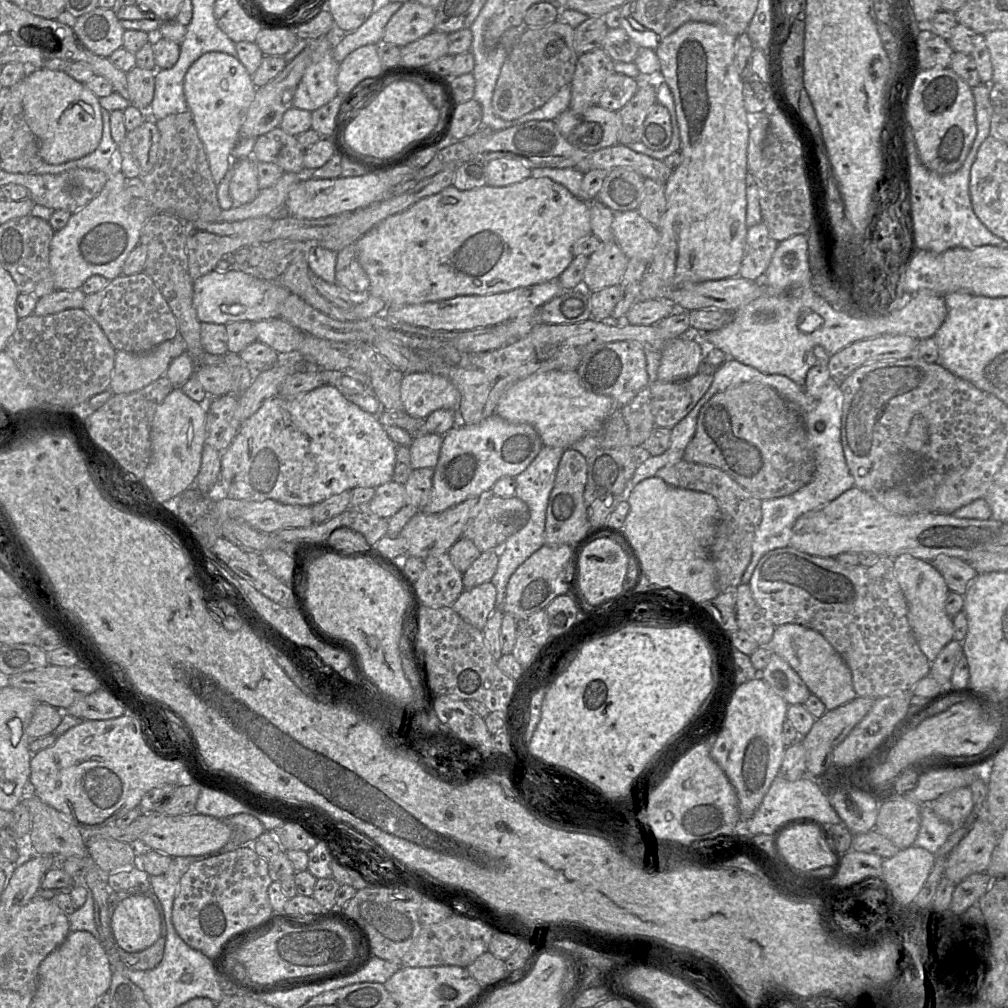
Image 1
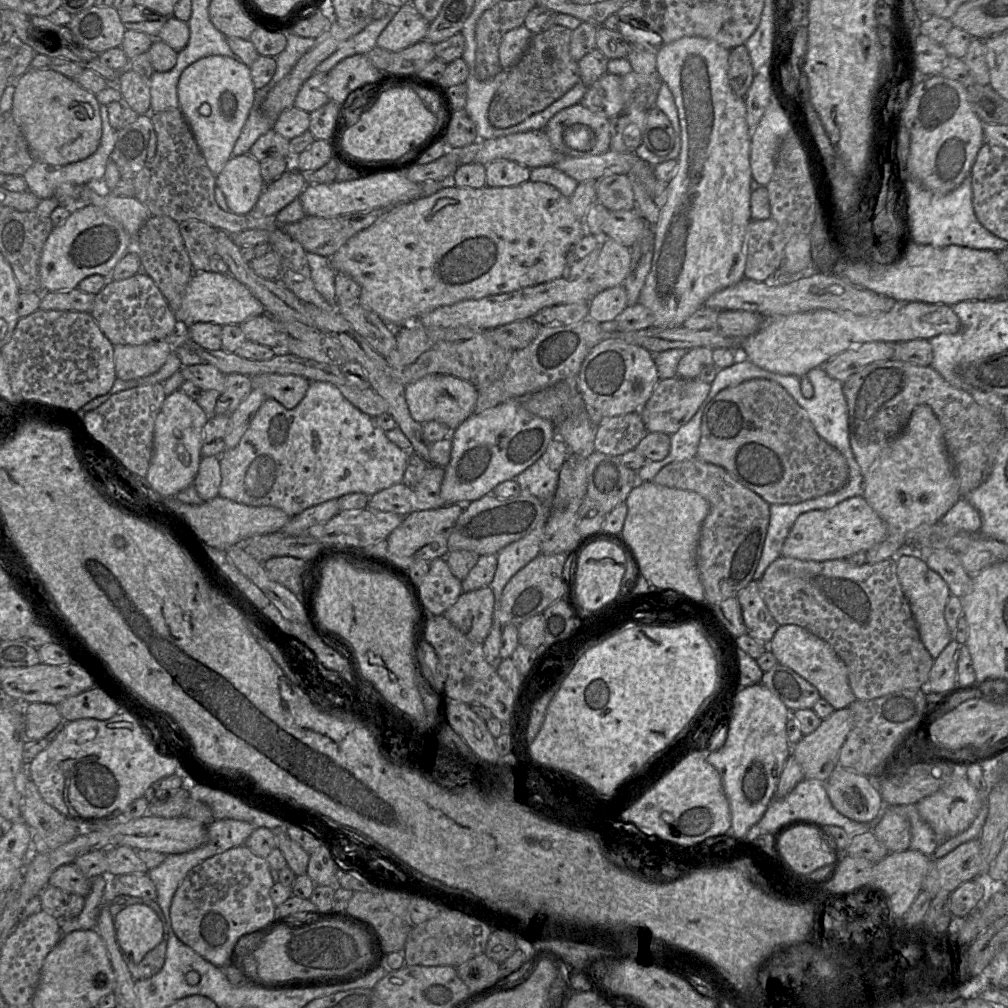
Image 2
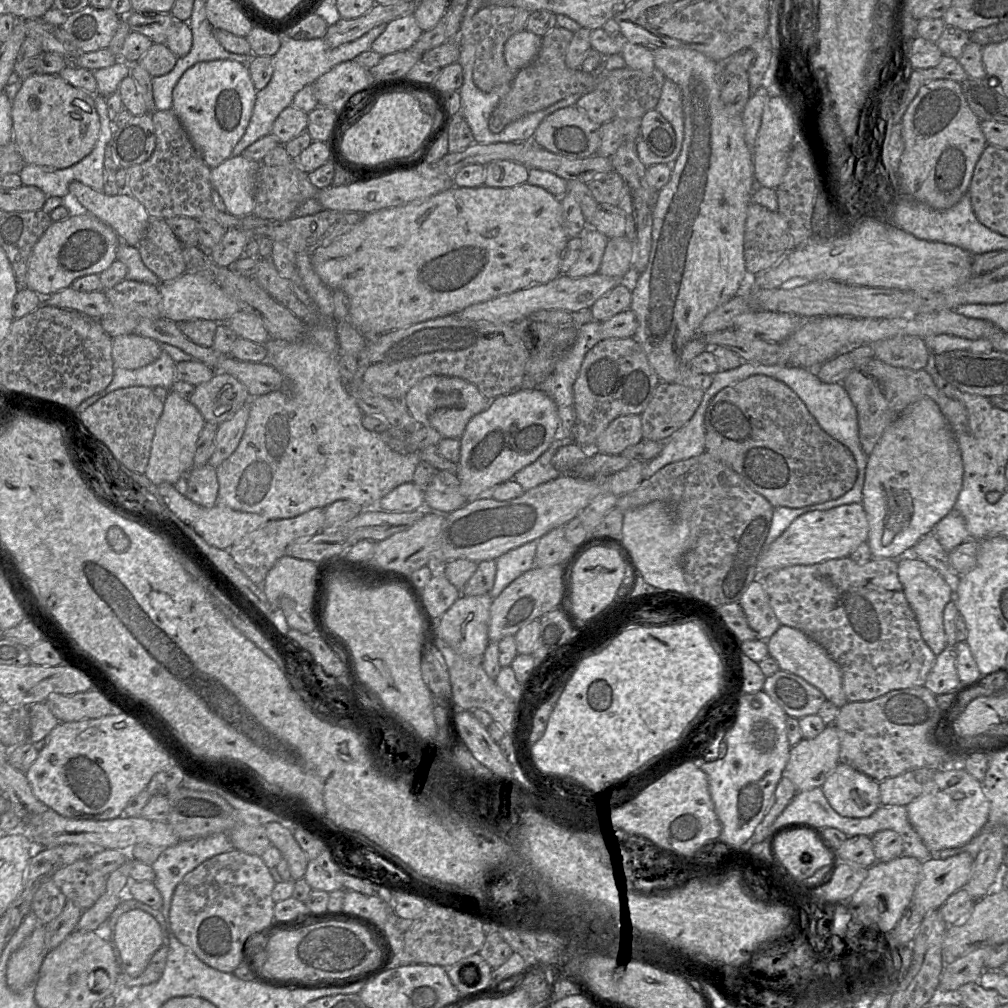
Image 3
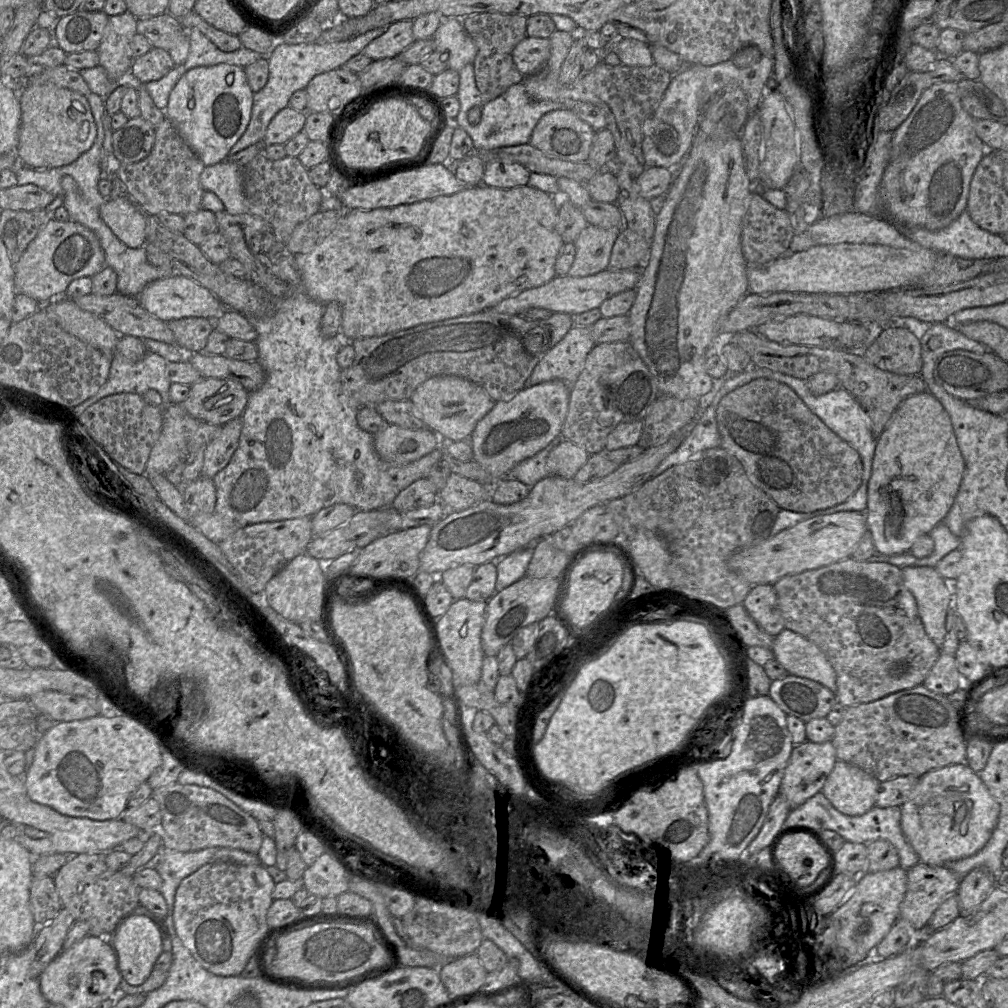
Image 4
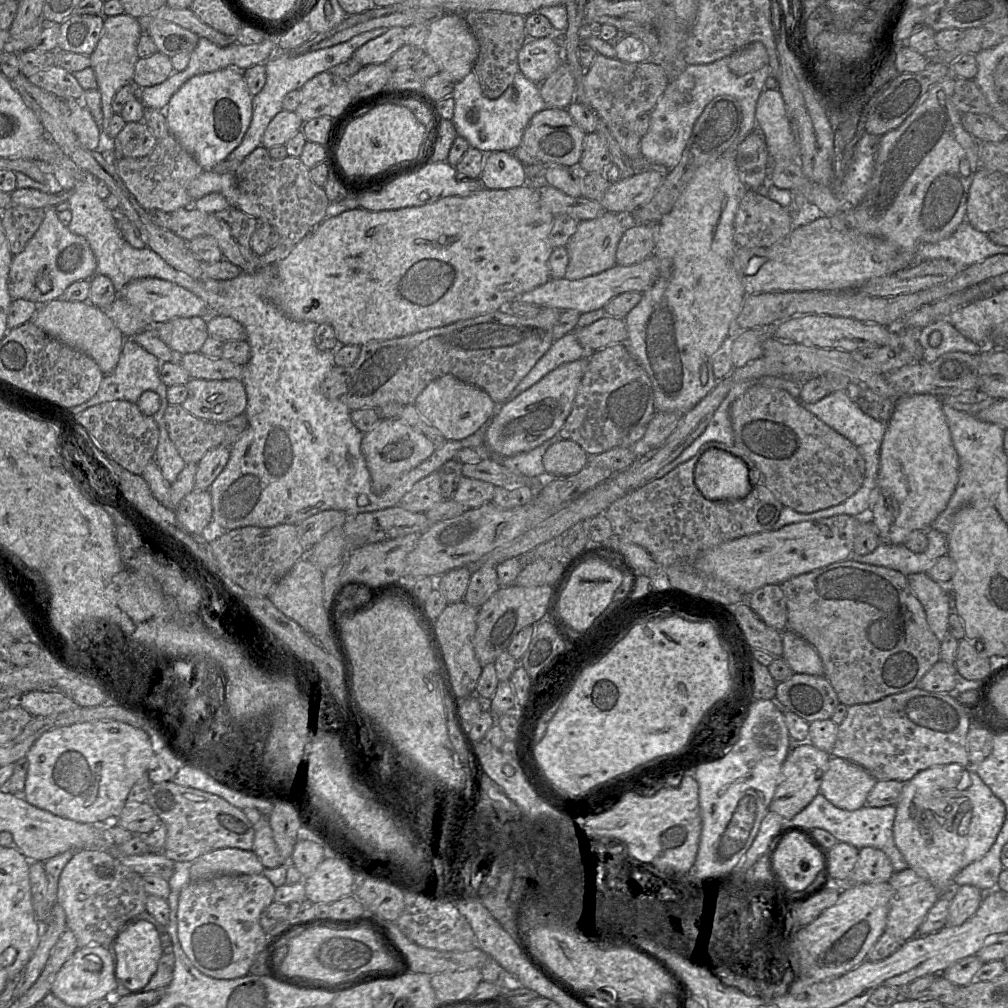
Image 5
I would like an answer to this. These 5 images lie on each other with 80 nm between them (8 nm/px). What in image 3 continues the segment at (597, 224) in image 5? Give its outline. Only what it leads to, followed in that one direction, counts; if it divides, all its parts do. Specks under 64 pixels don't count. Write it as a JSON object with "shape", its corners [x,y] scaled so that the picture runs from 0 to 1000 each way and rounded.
{"shape":[[[584,225],[577,232],[577,250],[563,273],[567,276],[593,271],[604,236]]]}

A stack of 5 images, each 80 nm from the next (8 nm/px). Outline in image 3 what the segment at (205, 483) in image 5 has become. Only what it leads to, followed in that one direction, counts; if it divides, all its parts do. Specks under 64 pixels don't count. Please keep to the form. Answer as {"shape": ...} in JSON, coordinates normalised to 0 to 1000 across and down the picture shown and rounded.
{"shape":[[[248,398],[242,401],[229,415],[218,420],[213,433],[213,446],[206,459],[215,464],[236,443],[244,425]]]}

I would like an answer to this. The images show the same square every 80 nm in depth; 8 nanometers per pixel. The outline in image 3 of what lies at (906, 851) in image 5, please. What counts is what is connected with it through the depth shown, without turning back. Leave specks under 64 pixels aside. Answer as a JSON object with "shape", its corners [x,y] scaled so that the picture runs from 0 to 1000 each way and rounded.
{"shape":[[[954,760],[930,763],[917,786],[899,799],[903,817],[924,845],[959,837],[978,817],[982,798],[974,778]]]}

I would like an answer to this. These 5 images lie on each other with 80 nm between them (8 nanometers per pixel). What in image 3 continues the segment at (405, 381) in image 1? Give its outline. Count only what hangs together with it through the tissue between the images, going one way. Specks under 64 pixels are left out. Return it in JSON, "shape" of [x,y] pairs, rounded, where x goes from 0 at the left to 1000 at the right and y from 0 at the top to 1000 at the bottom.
{"shape":[[[440,372],[420,375],[404,389],[401,397],[406,410],[416,422],[433,426],[438,435],[450,436],[457,435],[467,415],[482,407],[487,398],[469,380]]]}

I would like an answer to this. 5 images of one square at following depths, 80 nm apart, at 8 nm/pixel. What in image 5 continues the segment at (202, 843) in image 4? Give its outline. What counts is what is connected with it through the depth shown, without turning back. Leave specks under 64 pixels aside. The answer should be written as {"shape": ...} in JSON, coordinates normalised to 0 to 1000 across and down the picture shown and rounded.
{"shape":[[[164,775],[150,779],[145,797],[166,821],[161,846],[174,855],[191,854],[215,842],[236,841],[247,844],[251,841],[251,817],[240,803],[213,788]]]}

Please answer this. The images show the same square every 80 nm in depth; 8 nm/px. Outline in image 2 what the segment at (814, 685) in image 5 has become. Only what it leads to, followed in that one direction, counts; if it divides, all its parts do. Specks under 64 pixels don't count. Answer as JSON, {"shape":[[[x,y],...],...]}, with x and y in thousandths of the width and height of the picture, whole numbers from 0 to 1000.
{"shape":[[[774,658],[757,668],[755,678],[764,684],[784,705],[806,702],[814,691],[809,681]]]}

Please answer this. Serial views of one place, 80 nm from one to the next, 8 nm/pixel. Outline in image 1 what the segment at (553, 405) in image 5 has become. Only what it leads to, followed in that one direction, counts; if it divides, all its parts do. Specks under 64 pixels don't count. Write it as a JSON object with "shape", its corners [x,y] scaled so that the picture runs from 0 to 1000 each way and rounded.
{"shape":[[[492,411],[471,422],[453,420],[438,432],[426,497],[416,507],[433,510],[464,494],[486,490],[495,474],[515,471],[539,442],[529,423],[523,420],[507,420]]]}

